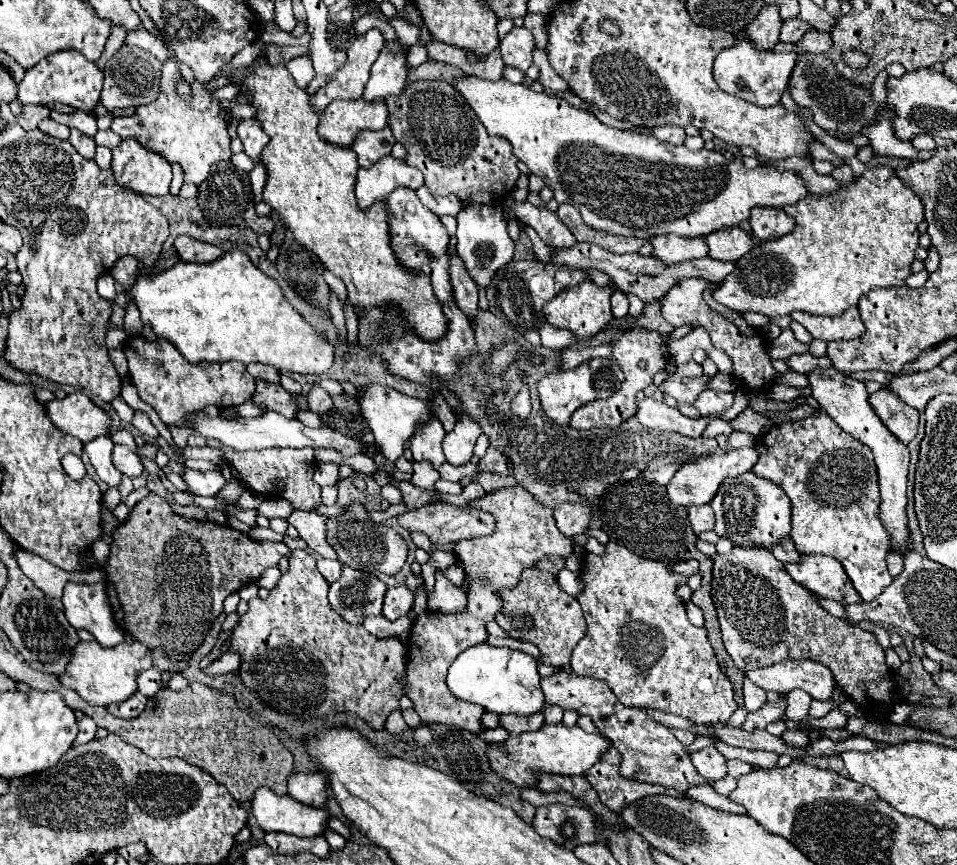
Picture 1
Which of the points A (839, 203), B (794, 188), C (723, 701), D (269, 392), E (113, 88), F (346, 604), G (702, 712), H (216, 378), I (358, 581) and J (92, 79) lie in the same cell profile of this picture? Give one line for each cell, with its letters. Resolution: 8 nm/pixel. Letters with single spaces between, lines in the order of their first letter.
A
B
C G
D
E
F I
H
J

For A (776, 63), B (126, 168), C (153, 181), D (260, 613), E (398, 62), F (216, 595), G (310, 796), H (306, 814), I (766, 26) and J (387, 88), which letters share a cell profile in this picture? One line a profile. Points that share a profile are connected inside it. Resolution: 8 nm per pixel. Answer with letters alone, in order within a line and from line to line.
A
B C
D
E J
F
G
H
I

